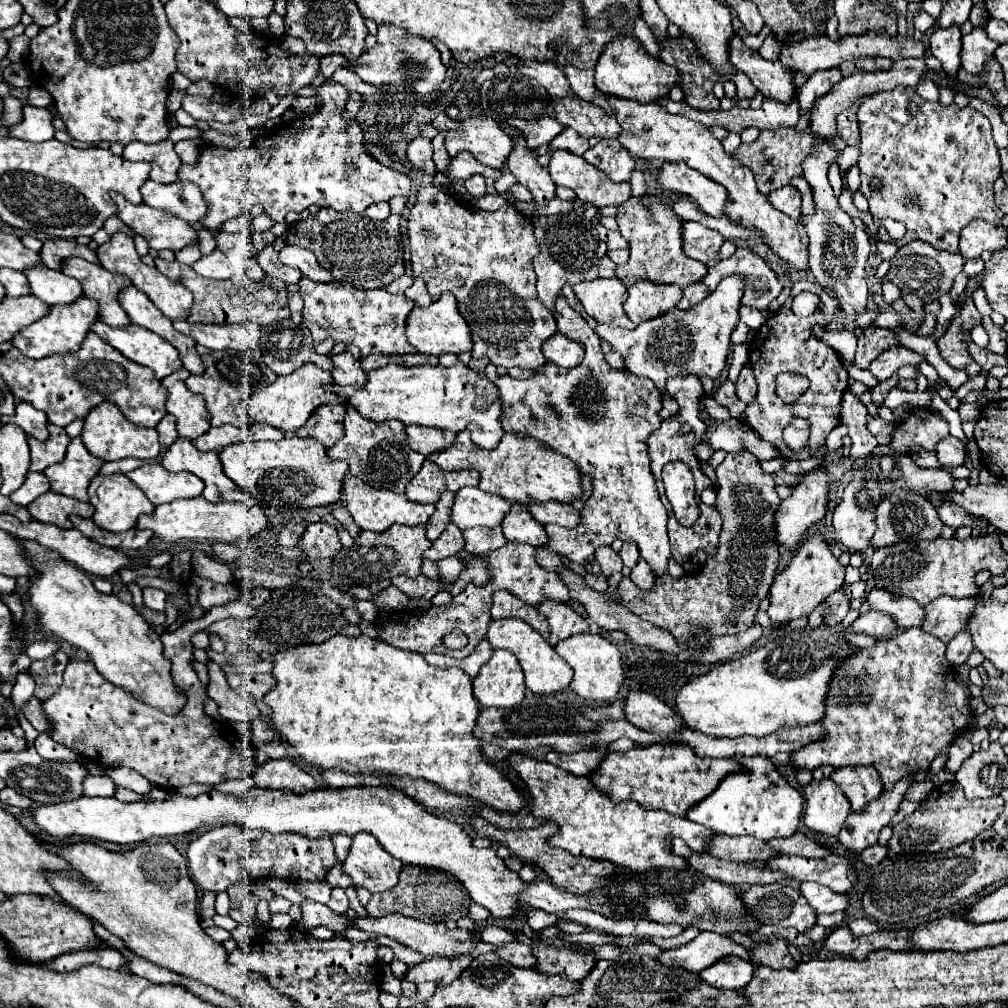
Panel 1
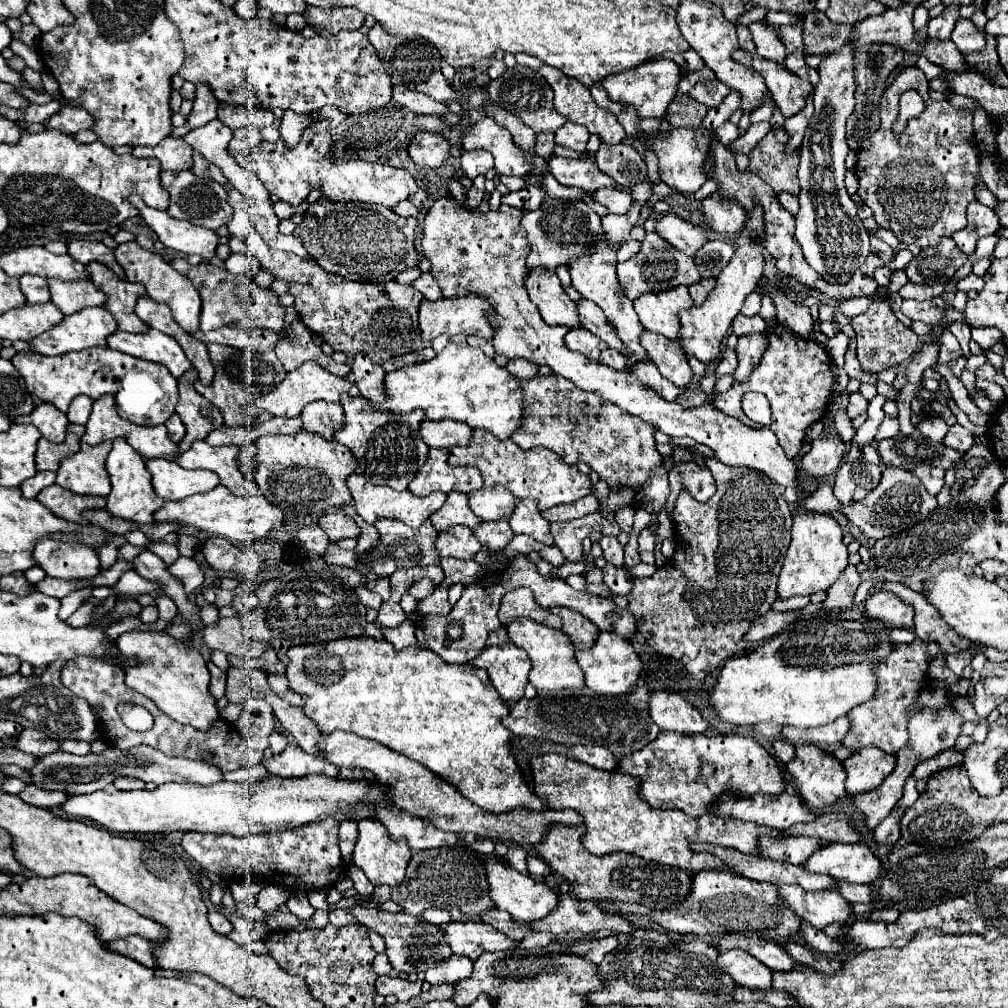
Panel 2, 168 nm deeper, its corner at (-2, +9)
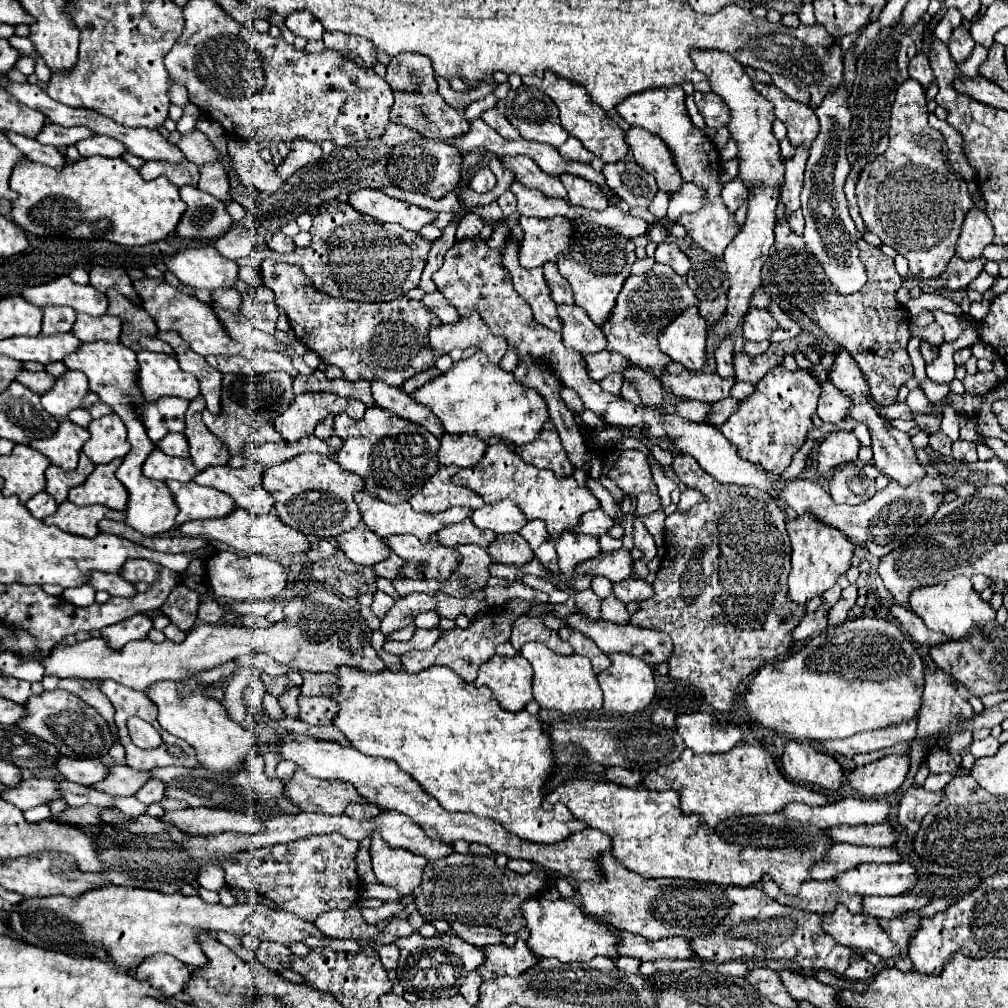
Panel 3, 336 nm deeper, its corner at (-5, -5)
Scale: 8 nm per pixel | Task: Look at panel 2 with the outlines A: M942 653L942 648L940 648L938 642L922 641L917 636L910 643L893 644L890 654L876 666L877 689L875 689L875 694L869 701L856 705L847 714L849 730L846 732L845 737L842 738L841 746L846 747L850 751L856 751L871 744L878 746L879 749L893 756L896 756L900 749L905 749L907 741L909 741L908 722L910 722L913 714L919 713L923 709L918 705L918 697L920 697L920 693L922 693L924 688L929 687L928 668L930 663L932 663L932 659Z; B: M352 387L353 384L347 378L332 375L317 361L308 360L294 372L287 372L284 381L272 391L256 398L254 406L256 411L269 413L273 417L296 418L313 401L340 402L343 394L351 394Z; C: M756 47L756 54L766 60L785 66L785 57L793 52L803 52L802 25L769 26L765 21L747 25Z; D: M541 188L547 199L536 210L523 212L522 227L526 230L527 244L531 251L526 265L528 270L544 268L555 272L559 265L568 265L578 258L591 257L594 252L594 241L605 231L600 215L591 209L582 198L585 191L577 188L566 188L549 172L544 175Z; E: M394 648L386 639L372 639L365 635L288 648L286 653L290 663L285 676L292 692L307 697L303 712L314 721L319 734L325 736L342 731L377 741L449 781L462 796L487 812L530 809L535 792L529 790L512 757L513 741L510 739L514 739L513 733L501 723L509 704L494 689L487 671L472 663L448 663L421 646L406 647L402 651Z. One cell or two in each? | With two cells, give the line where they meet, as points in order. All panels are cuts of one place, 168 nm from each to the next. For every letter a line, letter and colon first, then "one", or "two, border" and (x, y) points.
A: one
B: one
C: two, border (775, 27), (781, 40), (787, 53)
D: two, border (547, 198), (564, 199), (581, 200)
E: one

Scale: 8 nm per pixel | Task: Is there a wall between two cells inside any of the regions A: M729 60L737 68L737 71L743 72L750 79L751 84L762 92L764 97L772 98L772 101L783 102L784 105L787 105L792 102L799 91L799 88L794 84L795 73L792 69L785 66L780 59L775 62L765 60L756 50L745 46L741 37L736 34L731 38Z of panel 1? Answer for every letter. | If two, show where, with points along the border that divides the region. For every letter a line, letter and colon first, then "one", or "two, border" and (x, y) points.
A: one

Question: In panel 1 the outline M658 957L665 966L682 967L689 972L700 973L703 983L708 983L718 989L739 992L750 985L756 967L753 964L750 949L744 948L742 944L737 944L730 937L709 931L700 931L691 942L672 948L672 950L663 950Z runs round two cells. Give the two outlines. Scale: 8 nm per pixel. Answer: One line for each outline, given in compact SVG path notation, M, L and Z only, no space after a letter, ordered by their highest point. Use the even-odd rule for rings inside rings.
M700 931L691 942L659 953L659 961L668 967L682 967L700 973L721 958L737 956L753 963L751 950L717 932Z
M737 956L721 958L715 964L702 970L703 983L731 991L741 991L750 985L754 977L755 965Z

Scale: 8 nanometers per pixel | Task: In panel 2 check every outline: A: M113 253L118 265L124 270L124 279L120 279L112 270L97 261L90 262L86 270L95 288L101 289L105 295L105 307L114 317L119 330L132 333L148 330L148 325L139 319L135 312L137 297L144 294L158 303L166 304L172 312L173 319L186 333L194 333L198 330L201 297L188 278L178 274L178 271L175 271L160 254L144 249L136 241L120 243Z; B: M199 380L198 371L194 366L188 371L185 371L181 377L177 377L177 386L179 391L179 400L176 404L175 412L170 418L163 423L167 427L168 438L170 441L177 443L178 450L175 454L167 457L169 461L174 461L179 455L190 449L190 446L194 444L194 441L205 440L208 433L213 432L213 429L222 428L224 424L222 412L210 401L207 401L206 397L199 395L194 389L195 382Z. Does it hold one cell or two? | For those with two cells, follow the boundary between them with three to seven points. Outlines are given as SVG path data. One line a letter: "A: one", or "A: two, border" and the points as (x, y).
A: two, border (125, 279), (137, 281), (143, 286), (146, 293)
B: two, border (175, 412), (184, 427), (184, 434), (178, 443)

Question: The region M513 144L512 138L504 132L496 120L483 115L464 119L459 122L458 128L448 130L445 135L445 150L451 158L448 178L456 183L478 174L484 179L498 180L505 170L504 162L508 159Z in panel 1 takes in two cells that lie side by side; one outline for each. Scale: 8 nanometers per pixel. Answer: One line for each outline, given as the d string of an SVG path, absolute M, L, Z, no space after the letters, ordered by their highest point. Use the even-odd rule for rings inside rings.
M483 115L464 119L459 122L458 128L448 130L445 135L445 150L448 151L449 158L454 158L457 154L469 152L478 162L501 172L505 170L504 162L508 159L513 144L512 138L504 132L499 122Z
M464 152L451 158L448 178L456 183L457 181L468 180L468 178L478 174L484 179L490 178L495 181L501 177L501 173L501 171L492 169L491 166L478 162L469 152Z

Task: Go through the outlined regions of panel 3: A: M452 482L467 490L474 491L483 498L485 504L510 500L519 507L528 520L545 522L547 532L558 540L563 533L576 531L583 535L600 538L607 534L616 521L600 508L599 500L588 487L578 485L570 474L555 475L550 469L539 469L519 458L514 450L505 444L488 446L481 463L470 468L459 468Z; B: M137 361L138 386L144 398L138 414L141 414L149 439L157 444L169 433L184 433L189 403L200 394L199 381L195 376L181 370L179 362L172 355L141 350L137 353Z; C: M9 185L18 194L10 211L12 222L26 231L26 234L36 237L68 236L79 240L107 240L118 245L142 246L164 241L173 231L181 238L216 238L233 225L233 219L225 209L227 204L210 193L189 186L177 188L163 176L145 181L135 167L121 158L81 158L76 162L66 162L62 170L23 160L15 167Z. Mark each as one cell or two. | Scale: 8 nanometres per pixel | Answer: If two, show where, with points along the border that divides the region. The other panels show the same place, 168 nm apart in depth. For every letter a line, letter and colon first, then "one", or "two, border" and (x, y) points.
A: two, border (599, 508), (588, 510), (580, 518), (575, 530)
B: two, border (144, 400), (155, 402), (162, 396), (177, 396), (190, 401)
C: two, border (179, 188), (178, 192), (185, 209), (176, 224), (176, 230)

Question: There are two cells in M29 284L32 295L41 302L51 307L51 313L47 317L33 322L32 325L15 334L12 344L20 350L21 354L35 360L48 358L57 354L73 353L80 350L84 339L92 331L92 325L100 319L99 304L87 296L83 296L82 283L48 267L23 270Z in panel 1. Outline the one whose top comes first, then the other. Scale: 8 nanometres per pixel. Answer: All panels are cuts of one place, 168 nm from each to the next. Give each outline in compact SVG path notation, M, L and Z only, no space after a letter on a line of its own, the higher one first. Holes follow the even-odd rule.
M48 267L23 270L29 284L32 295L48 306L72 305L83 297L82 283Z
M83 296L79 301L72 302L72 305L51 307L51 313L48 313L47 317L22 329L19 334L15 334L11 342L15 348L20 350L21 354L35 360L57 354L77 352L83 345L88 333L91 333L92 325L98 319L100 319L98 302Z

